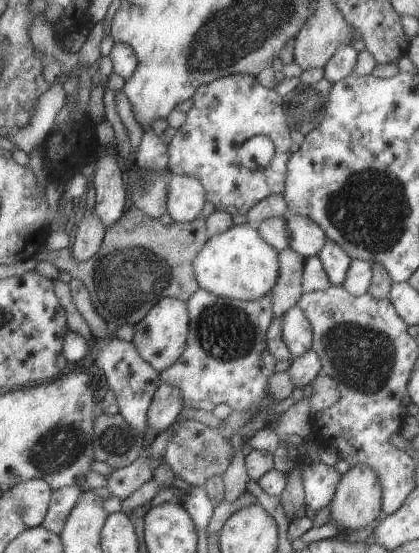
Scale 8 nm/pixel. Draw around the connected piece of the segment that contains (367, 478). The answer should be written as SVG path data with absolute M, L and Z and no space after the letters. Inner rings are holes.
M363 463L356 464L341 475L330 505L330 523L339 531L350 532L371 523L381 510L382 491L376 472Z

